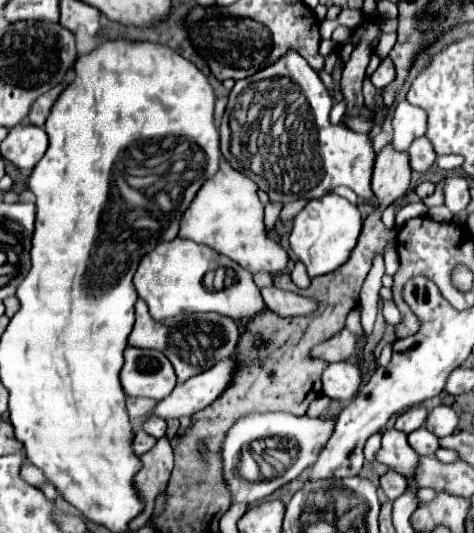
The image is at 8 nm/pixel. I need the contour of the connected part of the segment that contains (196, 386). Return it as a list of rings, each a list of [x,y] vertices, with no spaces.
[[[227,357],[219,361],[215,367],[211,367],[209,371],[203,371],[201,375],[191,377],[185,383],[179,383],[173,395],[159,401],[157,411],[149,413],[149,417],[157,415],[163,419],[169,417],[179,419],[179,417],[191,417],[203,407],[209,407],[215,399],[219,399],[225,393],[225,389],[233,381],[235,369],[237,369],[237,361],[233,357]]]

